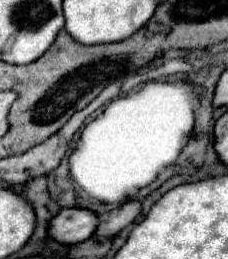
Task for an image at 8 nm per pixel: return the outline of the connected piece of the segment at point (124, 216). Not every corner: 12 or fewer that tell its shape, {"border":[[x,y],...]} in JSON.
{"border":[[125,202],[99,220],[93,238],[113,238],[137,218],[139,202]]}

